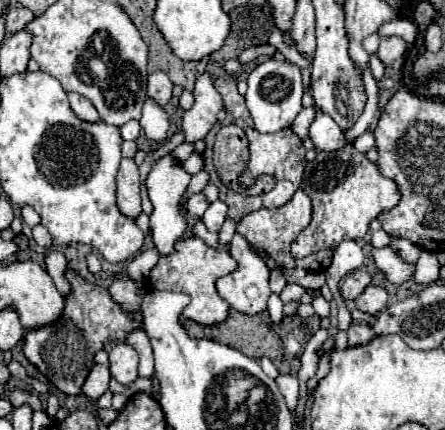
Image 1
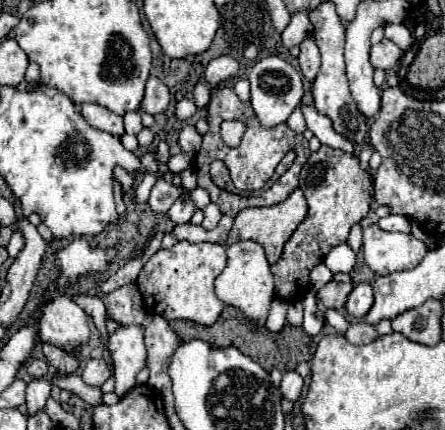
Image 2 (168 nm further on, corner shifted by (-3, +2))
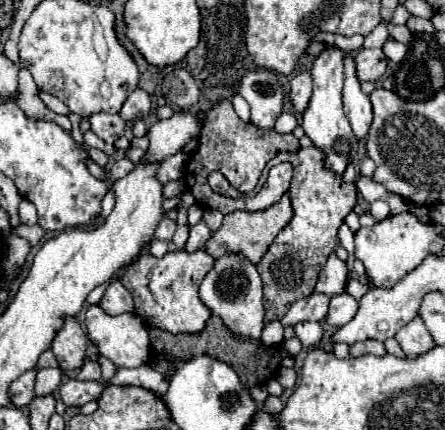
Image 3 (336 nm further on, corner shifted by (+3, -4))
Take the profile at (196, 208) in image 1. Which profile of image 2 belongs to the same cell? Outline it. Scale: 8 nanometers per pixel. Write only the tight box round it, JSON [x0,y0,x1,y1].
[169,200,195,224]

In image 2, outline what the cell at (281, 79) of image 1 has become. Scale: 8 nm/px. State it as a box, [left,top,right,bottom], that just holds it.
[249,56,303,128]

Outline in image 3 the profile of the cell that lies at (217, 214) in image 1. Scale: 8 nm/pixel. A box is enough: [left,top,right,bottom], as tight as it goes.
[185,220,211,252]

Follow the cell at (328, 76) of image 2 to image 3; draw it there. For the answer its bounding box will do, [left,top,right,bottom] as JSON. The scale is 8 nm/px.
[303,44,357,174]

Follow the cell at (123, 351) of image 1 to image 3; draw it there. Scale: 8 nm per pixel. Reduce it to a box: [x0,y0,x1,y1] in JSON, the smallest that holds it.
[87,306,149,368]

